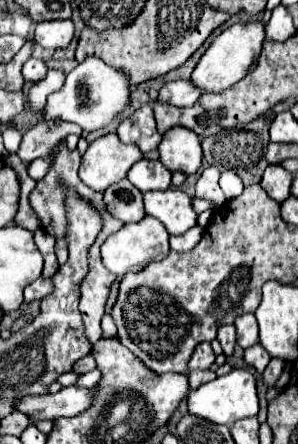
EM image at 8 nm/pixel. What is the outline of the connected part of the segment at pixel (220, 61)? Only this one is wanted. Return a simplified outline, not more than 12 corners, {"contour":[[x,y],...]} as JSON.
{"contour":[[263,22],[217,34],[191,74],[203,94],[239,82],[257,62]]}

